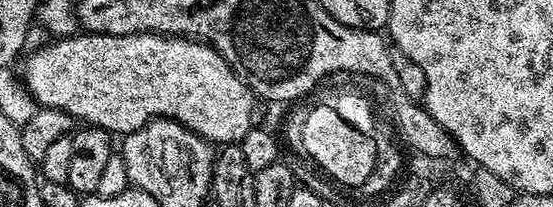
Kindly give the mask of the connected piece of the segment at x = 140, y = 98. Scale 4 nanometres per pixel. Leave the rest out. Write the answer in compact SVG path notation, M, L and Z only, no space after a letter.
M138 32L128 36L74 34L34 49L30 55L21 71L21 79L36 105L65 110L76 121L105 128L112 134L136 132L151 120L162 118L176 120L204 140L226 146L242 140L256 123L255 93L226 58L206 42L185 36L164 36L161 32Z

